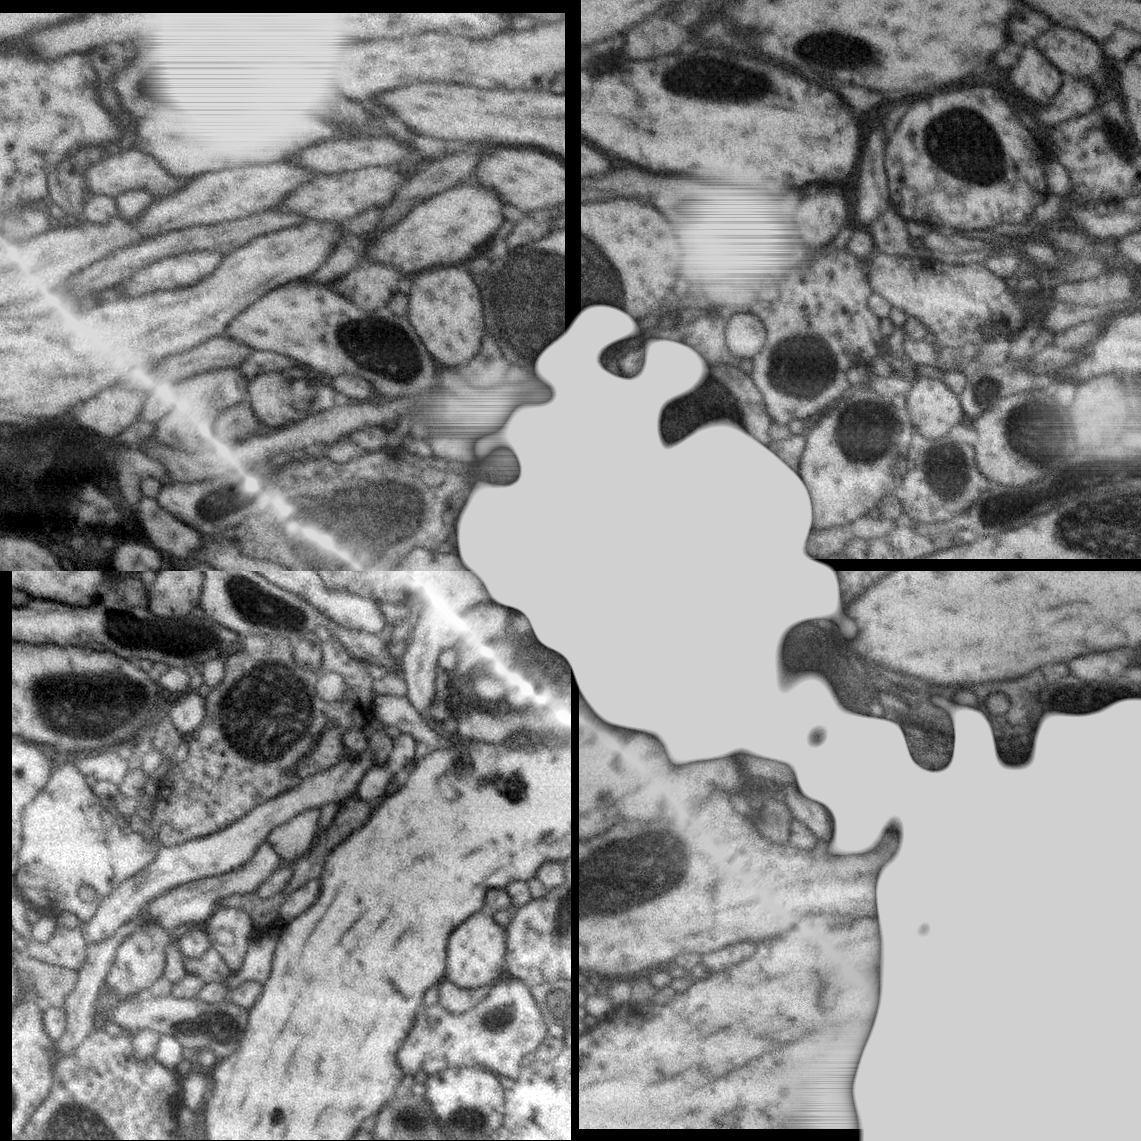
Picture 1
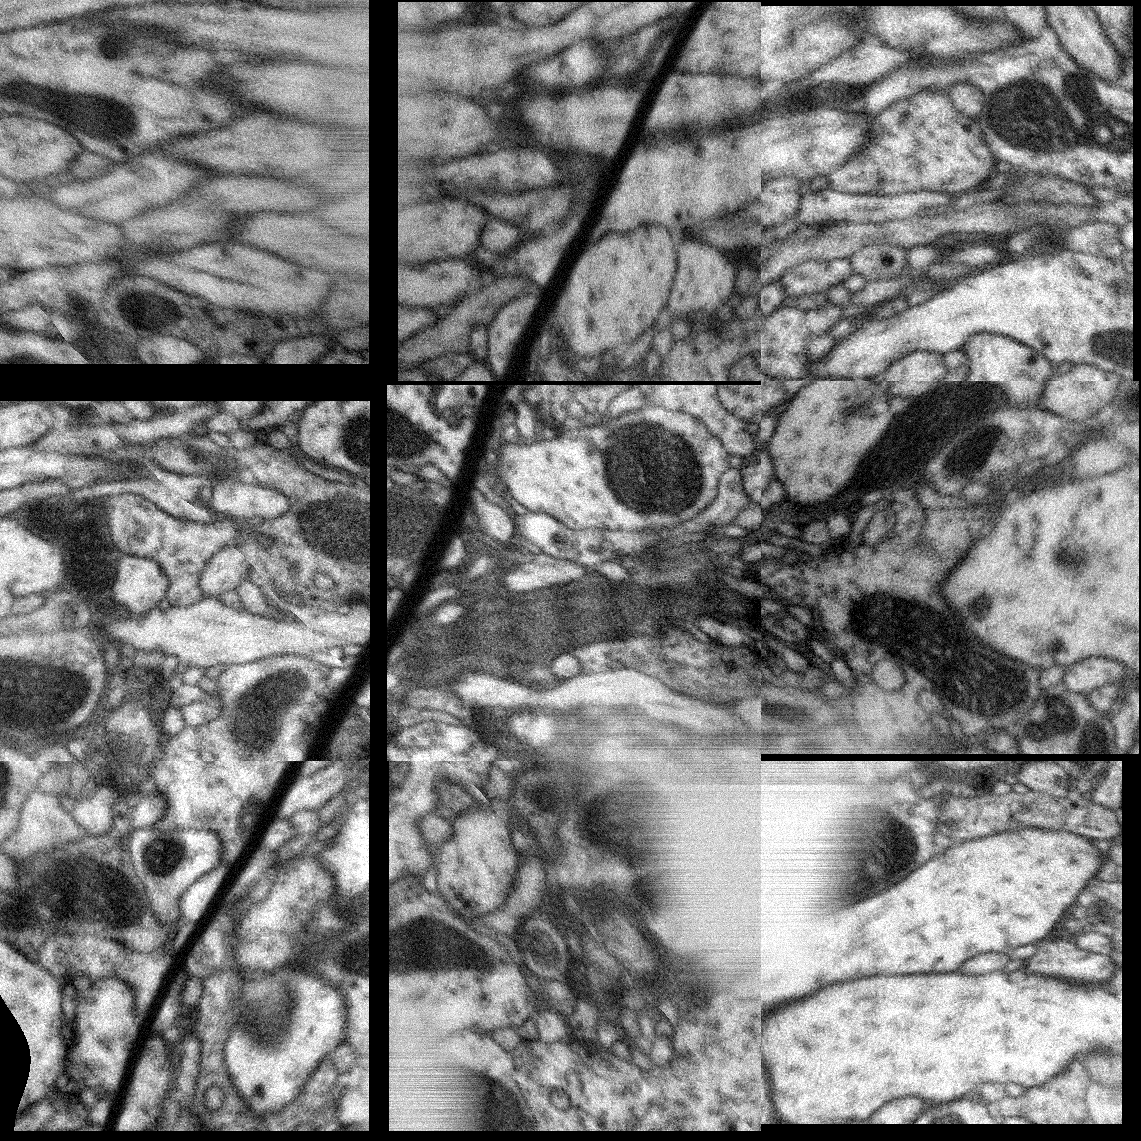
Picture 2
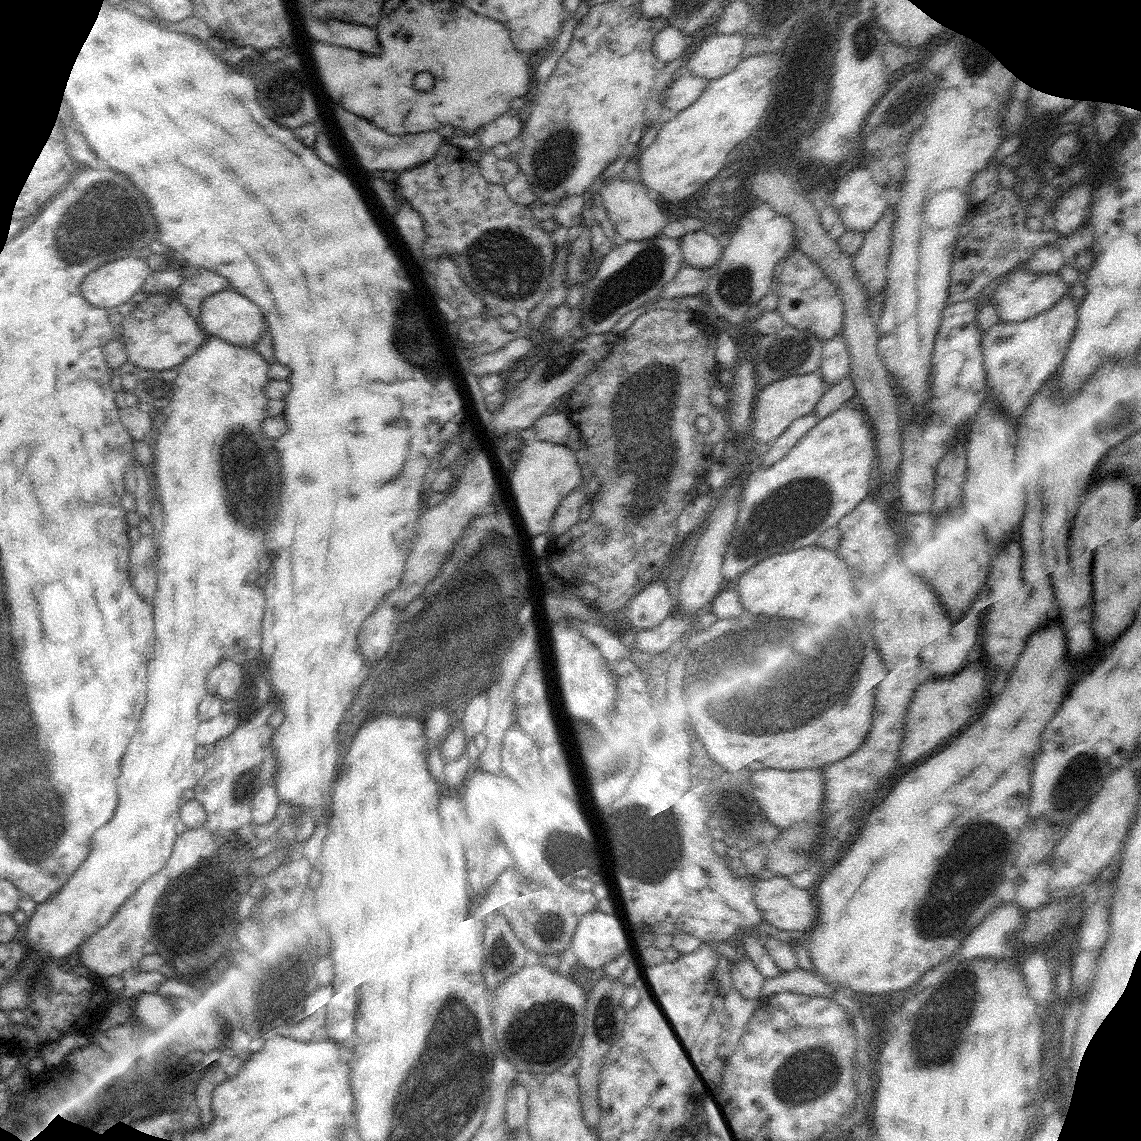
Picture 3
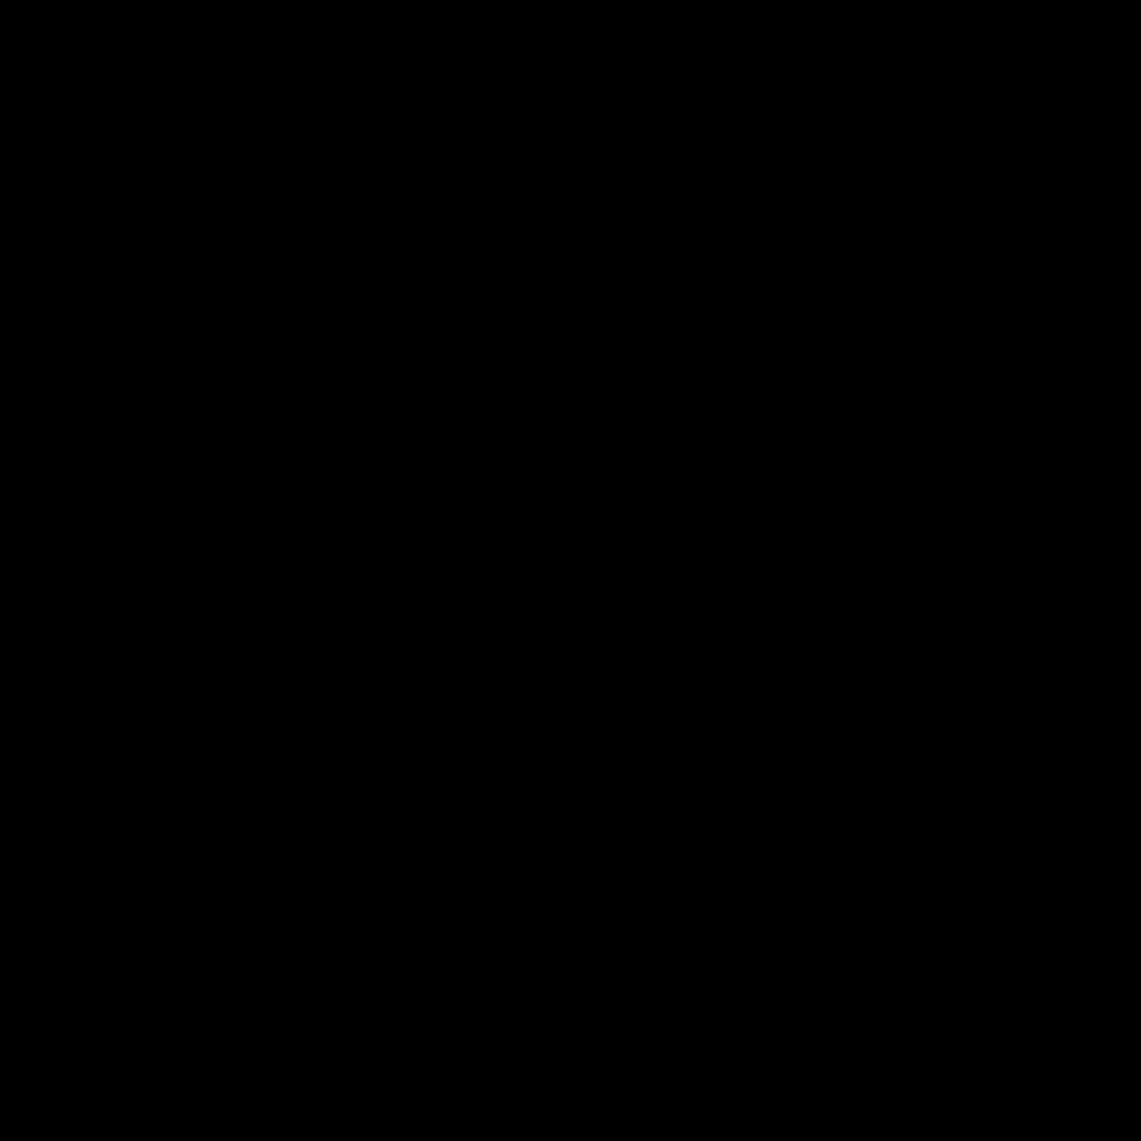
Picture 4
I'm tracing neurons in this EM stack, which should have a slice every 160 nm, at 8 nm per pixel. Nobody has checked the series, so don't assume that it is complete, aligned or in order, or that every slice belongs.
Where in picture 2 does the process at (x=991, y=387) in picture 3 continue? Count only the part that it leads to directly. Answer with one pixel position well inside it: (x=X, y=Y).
(x=19, y=149)

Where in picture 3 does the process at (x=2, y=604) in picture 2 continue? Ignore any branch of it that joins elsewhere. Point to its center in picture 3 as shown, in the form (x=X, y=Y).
(x=716, y=56)

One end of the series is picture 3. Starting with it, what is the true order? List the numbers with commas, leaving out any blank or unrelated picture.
3, 1, 2

